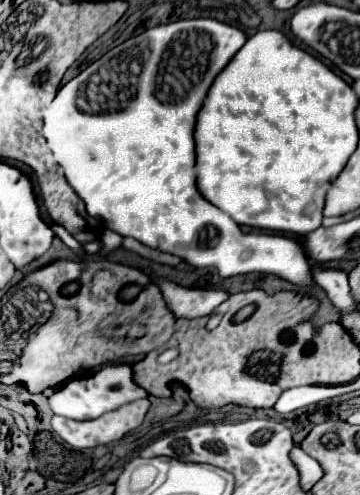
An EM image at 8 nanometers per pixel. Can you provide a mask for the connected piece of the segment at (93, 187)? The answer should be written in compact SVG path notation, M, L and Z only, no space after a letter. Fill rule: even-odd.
M182 19L152 27L114 47L66 83L46 109L42 133L54 159L64 169L66 181L86 203L88 215L102 219L110 231L122 237L134 237L152 249L178 255L194 267L216 267L220 277L256 271L278 275L300 287L312 287L310 261L294 239L268 233L244 233L224 211L210 205L196 189L192 137L196 113L214 77L244 43L246 35L240 29L216 19ZM144 51L150 51L146 61Z

